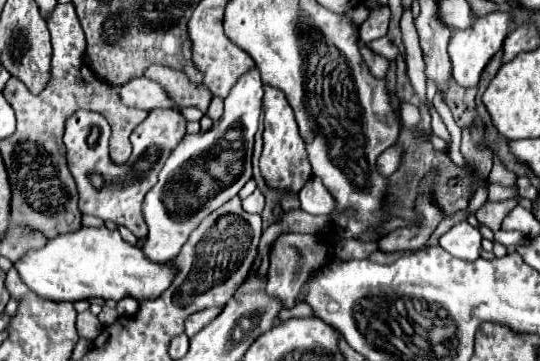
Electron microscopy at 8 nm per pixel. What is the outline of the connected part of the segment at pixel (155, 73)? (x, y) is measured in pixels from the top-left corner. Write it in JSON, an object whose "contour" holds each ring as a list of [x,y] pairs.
{"contour":[[[153,65],[151,69],[145,71],[145,77],[157,81],[159,85],[163,85],[165,95],[169,99],[173,99],[173,103],[177,105],[177,109],[183,107],[197,107],[203,113],[209,107],[211,101],[211,93],[207,89],[203,89],[203,85],[193,85],[185,73],[179,73],[175,69],[169,67],[161,67],[161,65]]]}

